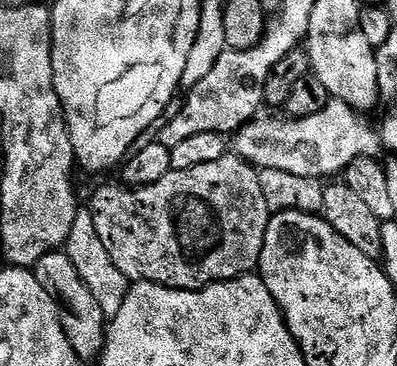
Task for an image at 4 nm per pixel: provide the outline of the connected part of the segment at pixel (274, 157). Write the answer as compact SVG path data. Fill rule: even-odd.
M332 99L328 106L322 111L314 115L306 115L305 117L291 117L286 121L280 117L264 117L257 116L255 119L243 125L239 133L234 137L234 149L243 161L256 166L257 170L277 169L278 171L286 171L290 175L302 175L313 179L321 179L320 177L328 177L324 179L332 179L335 175L343 174L350 163L354 163L354 159L359 157L371 157L379 154L380 137L372 130L372 125L367 121L367 116L361 115L357 110L341 101Z

